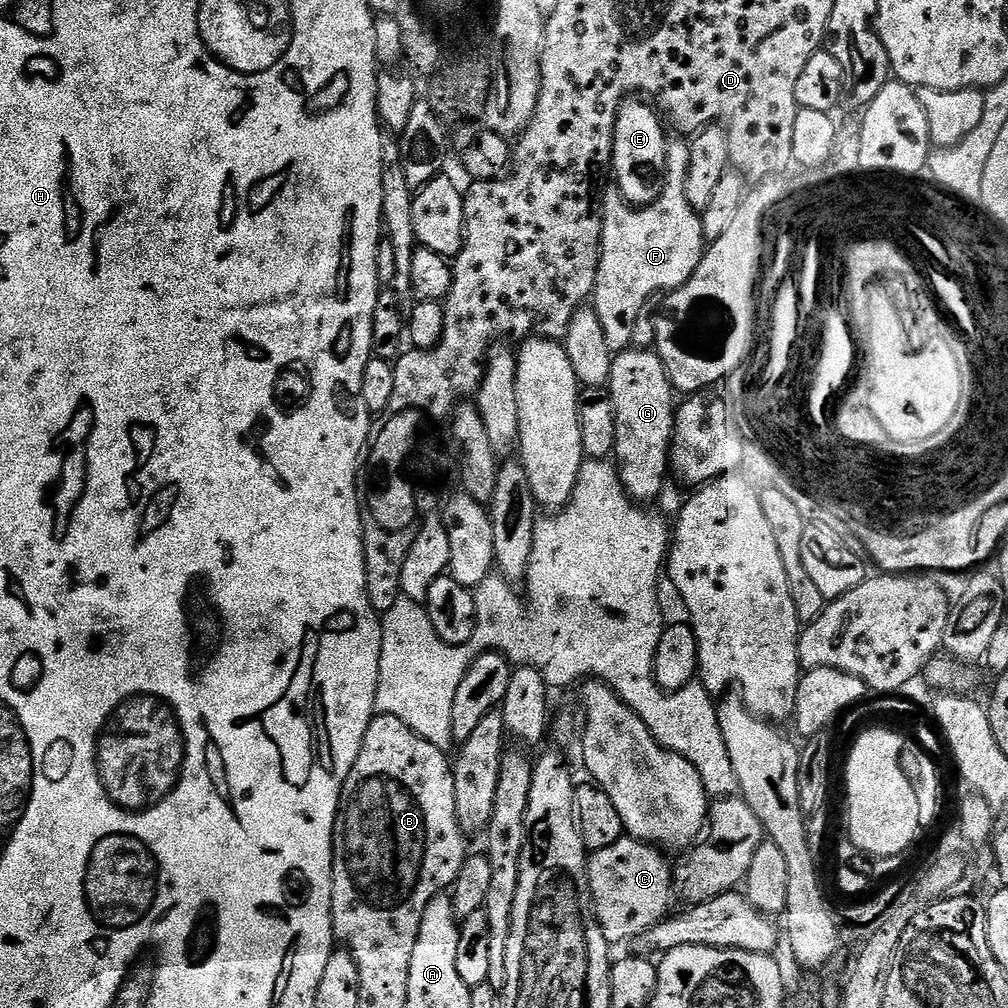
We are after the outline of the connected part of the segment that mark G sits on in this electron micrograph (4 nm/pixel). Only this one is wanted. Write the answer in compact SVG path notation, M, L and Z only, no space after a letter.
M629 346L612 358L610 378L606 385L607 395L614 406L614 434L616 450L614 467L620 473L620 480L629 496L637 502L656 500L664 488L664 479L670 476L670 449L672 447L672 427L676 424L677 405L672 404L674 389L666 374L662 358L654 350Z

